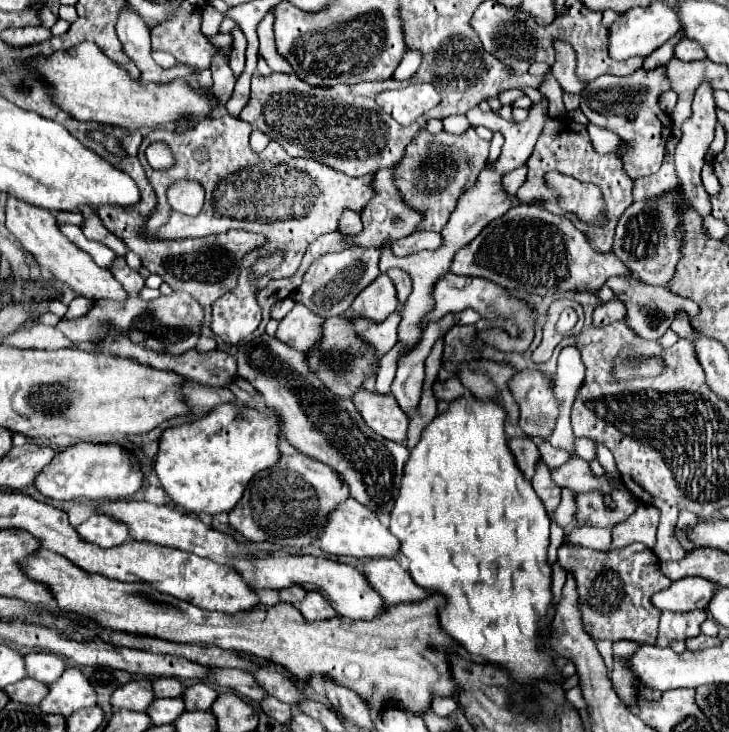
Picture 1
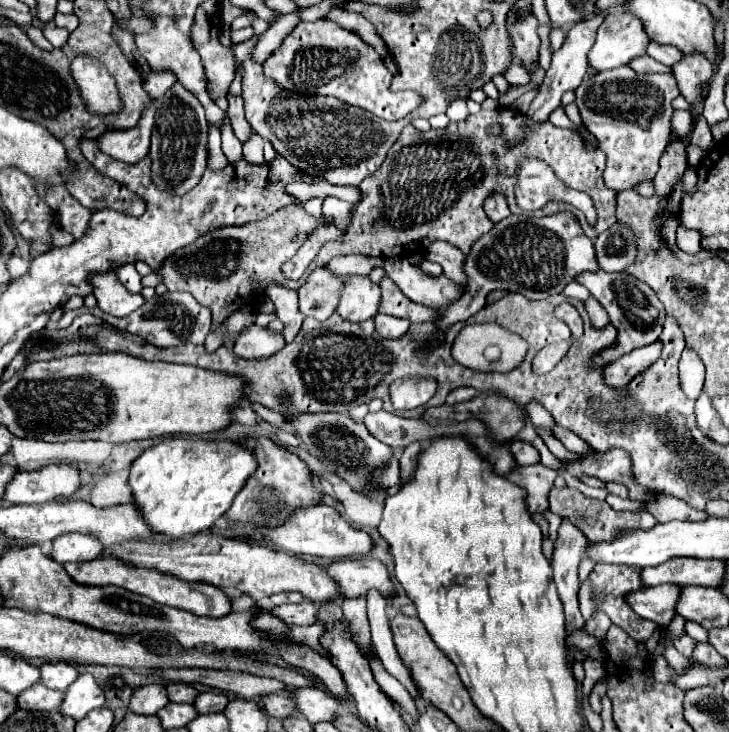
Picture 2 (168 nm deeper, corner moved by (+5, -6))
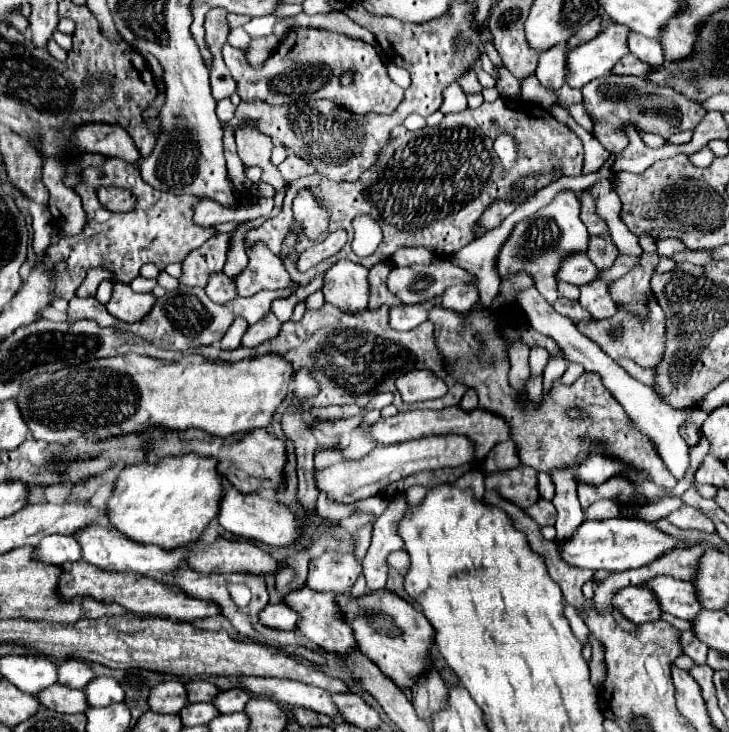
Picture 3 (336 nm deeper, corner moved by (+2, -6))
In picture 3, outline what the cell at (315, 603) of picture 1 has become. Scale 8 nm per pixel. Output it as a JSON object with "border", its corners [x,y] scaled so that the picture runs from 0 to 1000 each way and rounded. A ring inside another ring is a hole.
{"border":[[[369,824],[358,837],[355,837],[355,848],[364,857],[374,857],[374,859],[405,859],[407,851],[407,840],[405,835],[399,835],[391,824]]]}

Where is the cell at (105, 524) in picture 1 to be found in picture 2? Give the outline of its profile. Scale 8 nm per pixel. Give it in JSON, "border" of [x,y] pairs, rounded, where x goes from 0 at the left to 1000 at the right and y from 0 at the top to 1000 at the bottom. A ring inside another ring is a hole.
{"border":[[[93,728],[82,731],[74,736],[74,747],[69,761],[77,764],[80,769],[110,769],[110,766],[123,766],[132,764],[140,755],[140,742],[129,731],[115,731],[115,728]]]}

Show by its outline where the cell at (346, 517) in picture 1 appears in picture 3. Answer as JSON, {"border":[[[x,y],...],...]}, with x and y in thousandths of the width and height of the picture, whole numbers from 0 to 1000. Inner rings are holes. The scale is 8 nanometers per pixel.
{"border":[[[309,665],[300,687],[298,712],[309,725],[320,731],[333,736],[350,736],[369,747],[391,747],[405,742],[410,734],[410,714],[413,714],[396,693],[383,690],[380,684],[364,684],[350,673],[322,671],[322,665]]]}

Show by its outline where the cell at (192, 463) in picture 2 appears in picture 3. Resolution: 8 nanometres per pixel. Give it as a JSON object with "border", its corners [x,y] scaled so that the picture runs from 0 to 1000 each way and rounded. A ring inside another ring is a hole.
{"border":[[[273,622],[229,624],[202,638],[171,638],[163,646],[144,701],[150,714],[174,736],[193,745],[218,745],[226,753],[259,747],[300,701],[306,663],[295,646],[295,630]]]}

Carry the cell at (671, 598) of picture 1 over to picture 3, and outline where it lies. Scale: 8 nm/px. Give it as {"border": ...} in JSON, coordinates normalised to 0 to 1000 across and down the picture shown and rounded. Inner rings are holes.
{"border":[[[885,802],[849,805],[838,818],[838,829],[846,832],[857,846],[863,846],[871,854],[901,848],[907,840],[904,827],[898,824],[898,816]]]}

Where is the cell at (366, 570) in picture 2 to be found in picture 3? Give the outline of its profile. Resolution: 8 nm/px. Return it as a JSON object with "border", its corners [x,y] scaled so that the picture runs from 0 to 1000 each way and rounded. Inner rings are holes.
{"border":[[[451,753],[424,769],[421,802],[429,807],[479,807],[495,777],[484,758]]]}

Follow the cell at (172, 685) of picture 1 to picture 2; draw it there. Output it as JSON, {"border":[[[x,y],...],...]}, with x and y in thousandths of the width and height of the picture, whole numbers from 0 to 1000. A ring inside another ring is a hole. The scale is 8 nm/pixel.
{"border":[[[230,933],[228,944],[230,955],[239,960],[263,960],[263,955],[272,949],[272,944],[255,933]]]}

